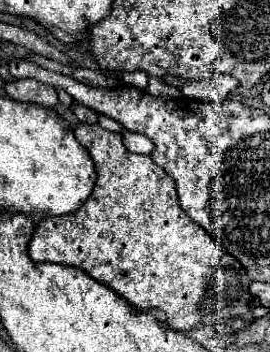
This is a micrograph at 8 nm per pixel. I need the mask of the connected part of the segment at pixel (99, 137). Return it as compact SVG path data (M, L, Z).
M77 124L75 138L89 150L97 166L95 188L85 204L71 214L45 218L37 224L37 230L29 242L29 256L35 262L55 262L81 268L97 282L117 290L137 310L161 308L167 314L167 324L175 330L193 330L199 326L217 324L229 318L237 318L237 304L233 304L233 292L249 286L245 268L225 252L199 224L195 224L179 206L173 178L165 174L149 156L133 154L125 148L123 136L109 132L99 124Z

